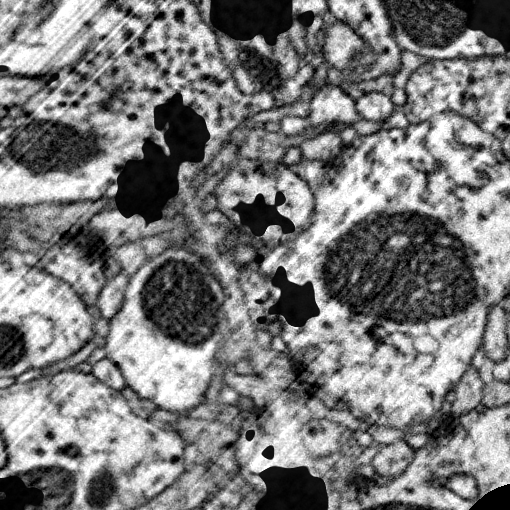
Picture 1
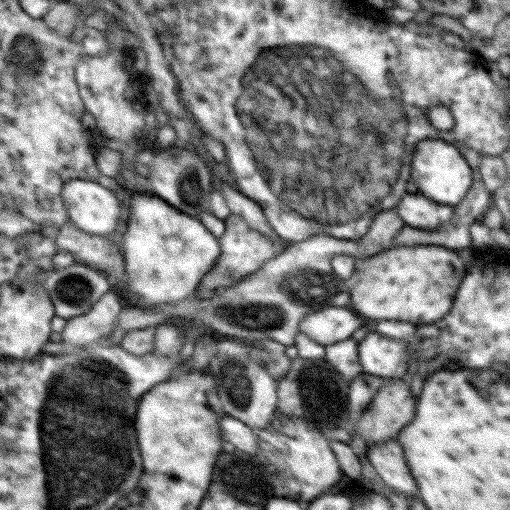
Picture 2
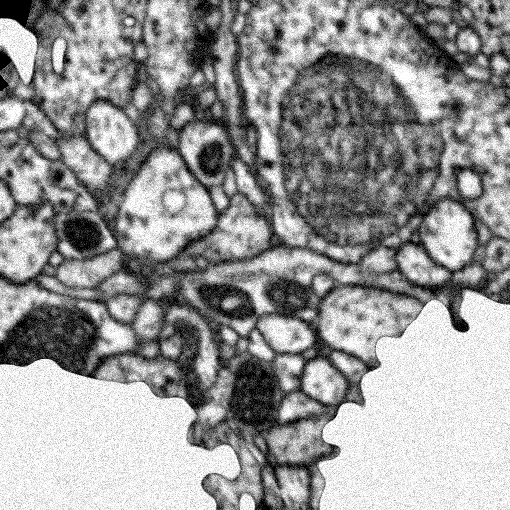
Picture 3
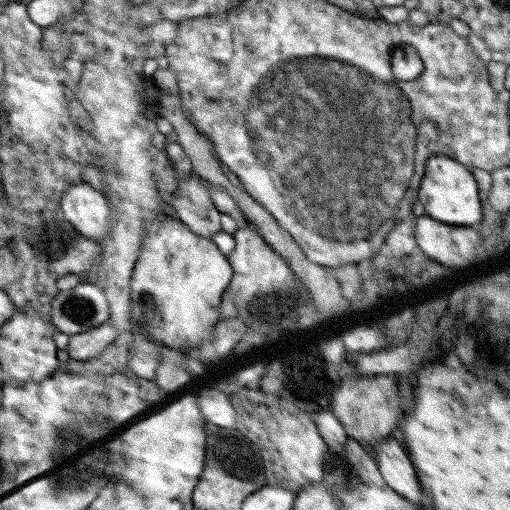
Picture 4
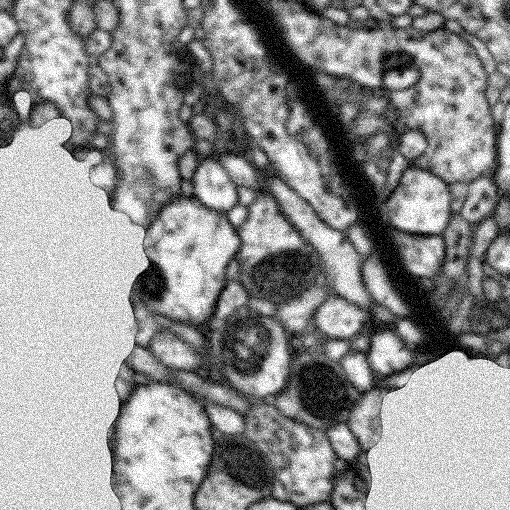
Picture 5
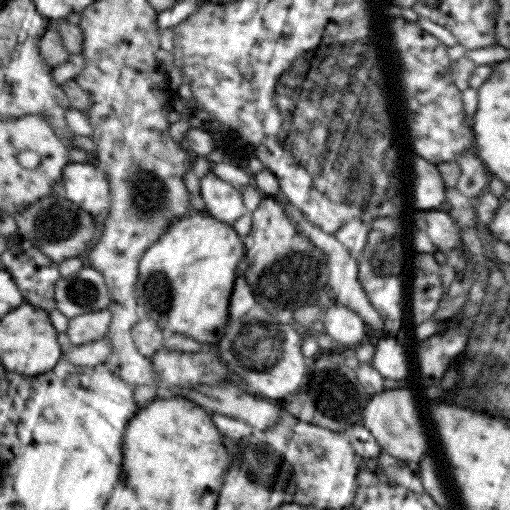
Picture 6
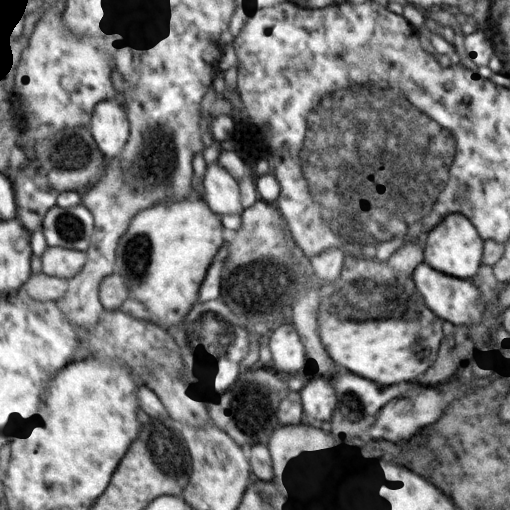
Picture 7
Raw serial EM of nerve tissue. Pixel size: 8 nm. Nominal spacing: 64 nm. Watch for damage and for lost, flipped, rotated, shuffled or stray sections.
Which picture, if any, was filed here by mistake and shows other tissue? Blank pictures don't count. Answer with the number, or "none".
1

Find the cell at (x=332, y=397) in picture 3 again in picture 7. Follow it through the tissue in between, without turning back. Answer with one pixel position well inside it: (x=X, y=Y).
(x=318, y=401)

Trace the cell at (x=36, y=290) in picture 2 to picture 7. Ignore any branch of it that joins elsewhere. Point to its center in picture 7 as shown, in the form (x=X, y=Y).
(x=0, y=256)

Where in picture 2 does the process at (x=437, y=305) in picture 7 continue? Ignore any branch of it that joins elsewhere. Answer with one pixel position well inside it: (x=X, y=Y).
(x=418, y=211)

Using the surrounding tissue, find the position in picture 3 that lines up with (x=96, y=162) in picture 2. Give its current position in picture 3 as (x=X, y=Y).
(x=133, y=95)

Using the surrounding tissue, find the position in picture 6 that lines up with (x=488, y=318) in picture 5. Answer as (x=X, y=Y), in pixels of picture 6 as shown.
(x=507, y=286)

